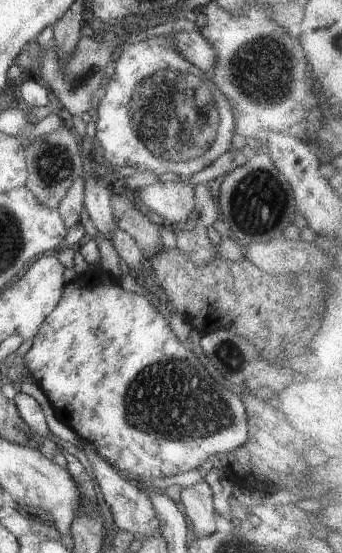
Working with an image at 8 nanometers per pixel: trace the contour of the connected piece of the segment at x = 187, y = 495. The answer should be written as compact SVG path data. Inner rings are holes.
M205 481L184 487L180 492L180 501L185 508L185 516L193 523L196 536L215 532L215 514L211 503L211 488Z

